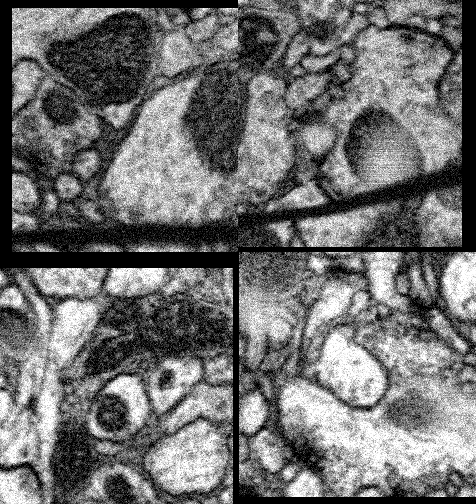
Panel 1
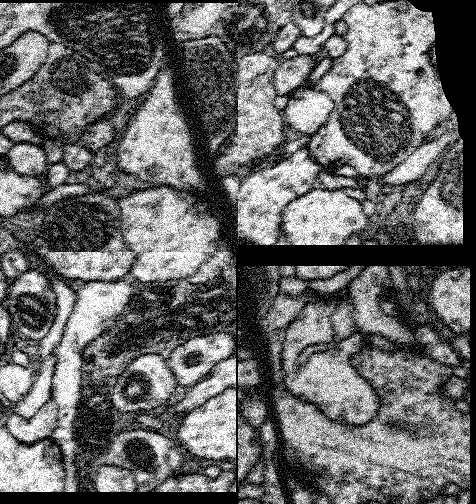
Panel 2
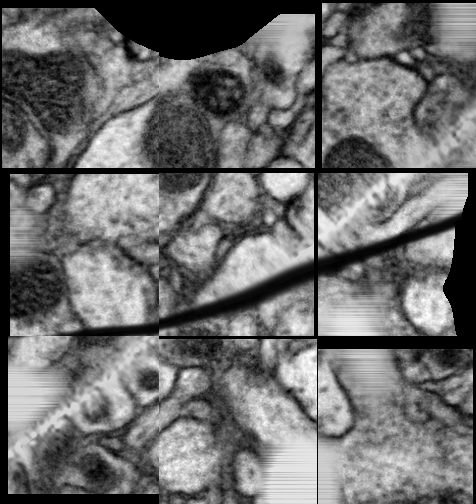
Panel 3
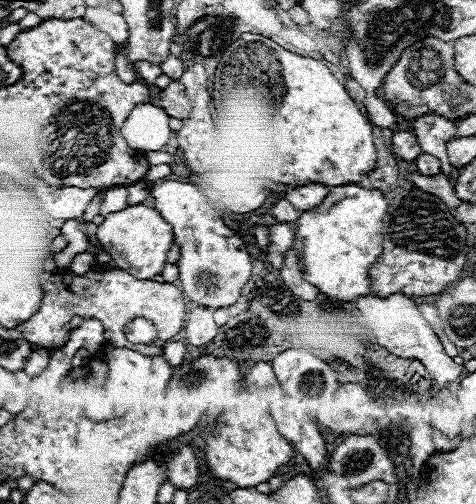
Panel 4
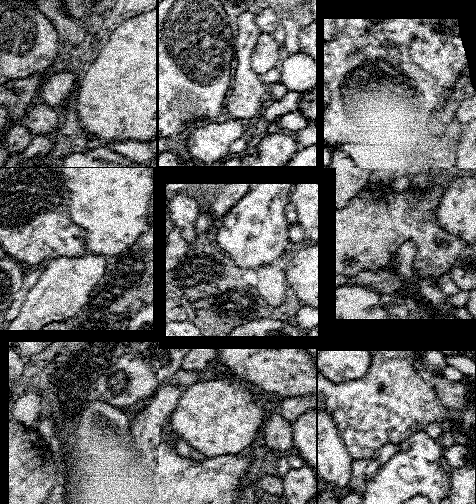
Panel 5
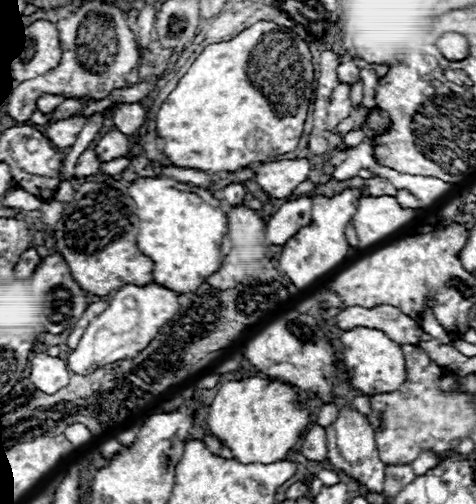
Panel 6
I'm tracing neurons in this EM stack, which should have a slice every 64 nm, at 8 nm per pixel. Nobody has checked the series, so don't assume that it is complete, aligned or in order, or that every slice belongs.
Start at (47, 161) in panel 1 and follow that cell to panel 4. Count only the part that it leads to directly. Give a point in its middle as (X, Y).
(423, 81)

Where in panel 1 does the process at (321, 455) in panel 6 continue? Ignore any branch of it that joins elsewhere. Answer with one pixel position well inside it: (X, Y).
(268, 450)

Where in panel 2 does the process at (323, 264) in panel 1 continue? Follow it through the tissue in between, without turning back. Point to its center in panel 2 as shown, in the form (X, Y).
(288, 285)

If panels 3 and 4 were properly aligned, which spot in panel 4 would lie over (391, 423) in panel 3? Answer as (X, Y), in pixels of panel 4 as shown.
(41, 411)

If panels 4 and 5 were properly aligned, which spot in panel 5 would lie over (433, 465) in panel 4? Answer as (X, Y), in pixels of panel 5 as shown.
(37, 445)

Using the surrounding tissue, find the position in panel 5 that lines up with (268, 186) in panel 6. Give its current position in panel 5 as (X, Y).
(198, 148)

